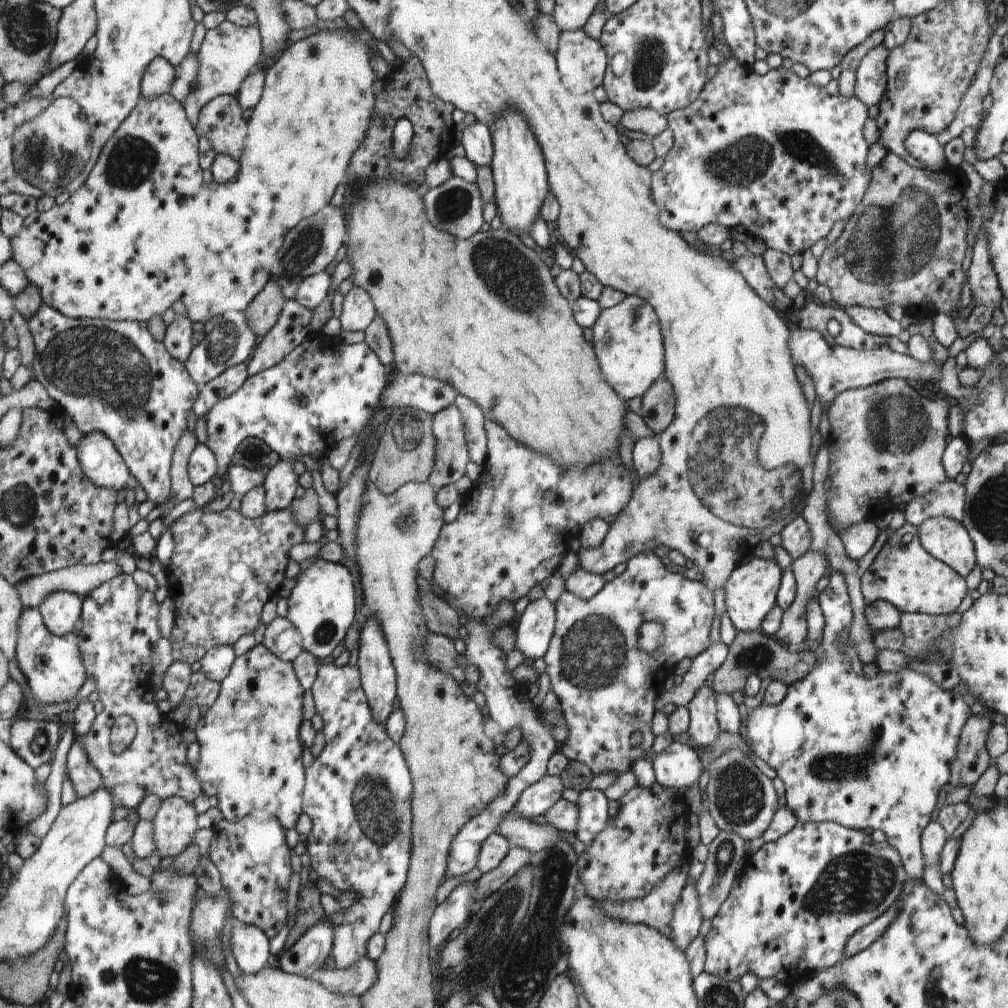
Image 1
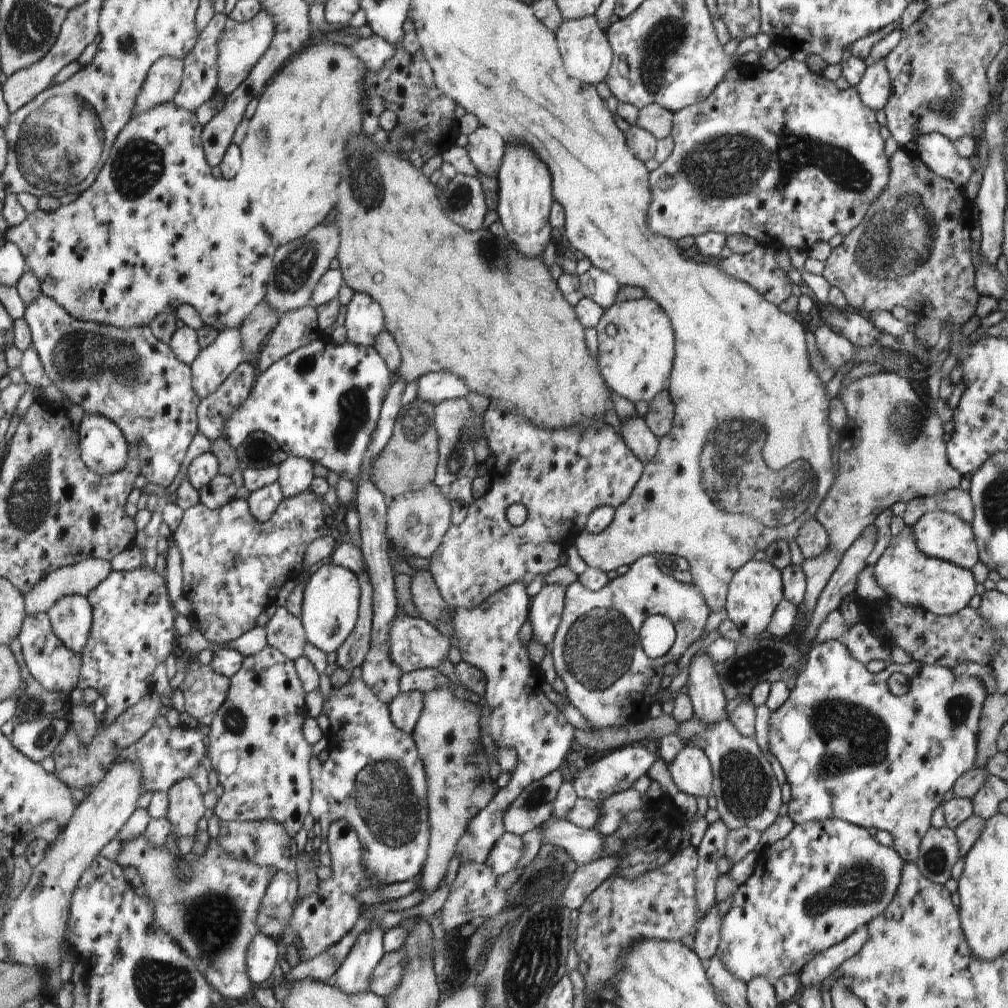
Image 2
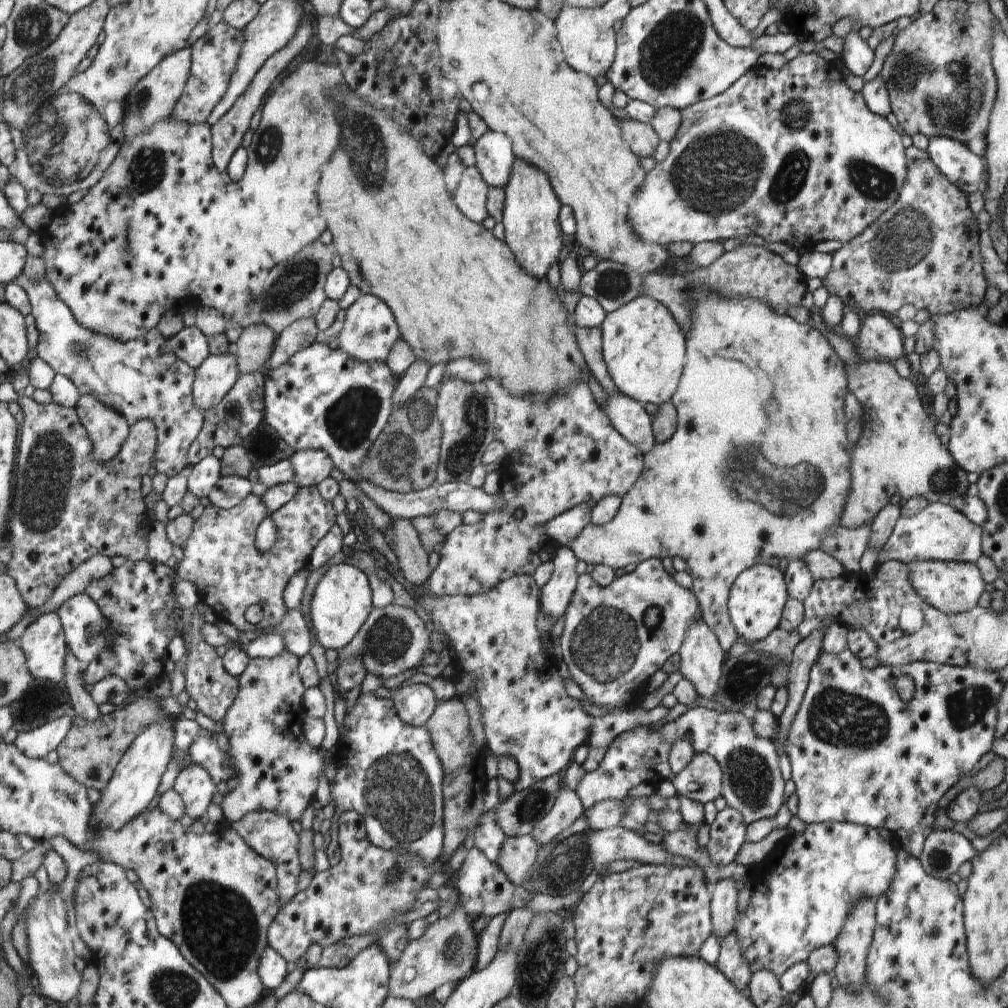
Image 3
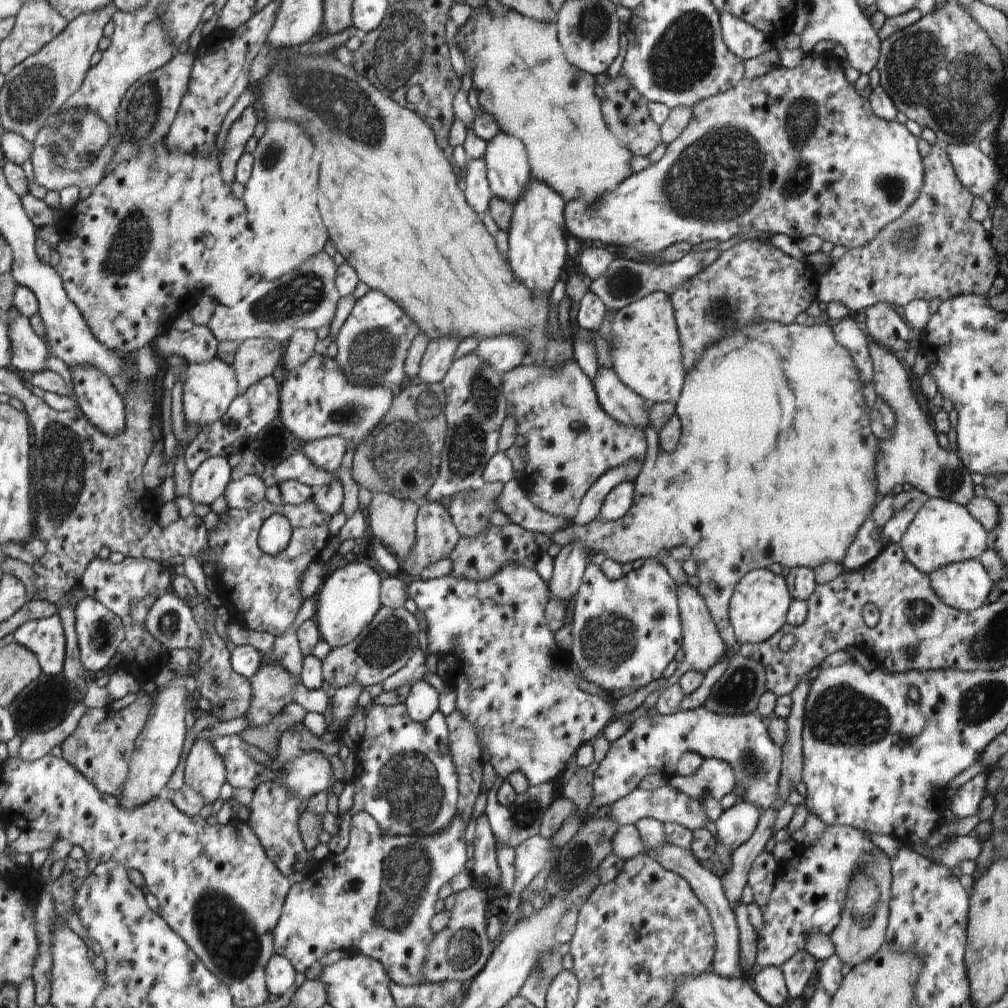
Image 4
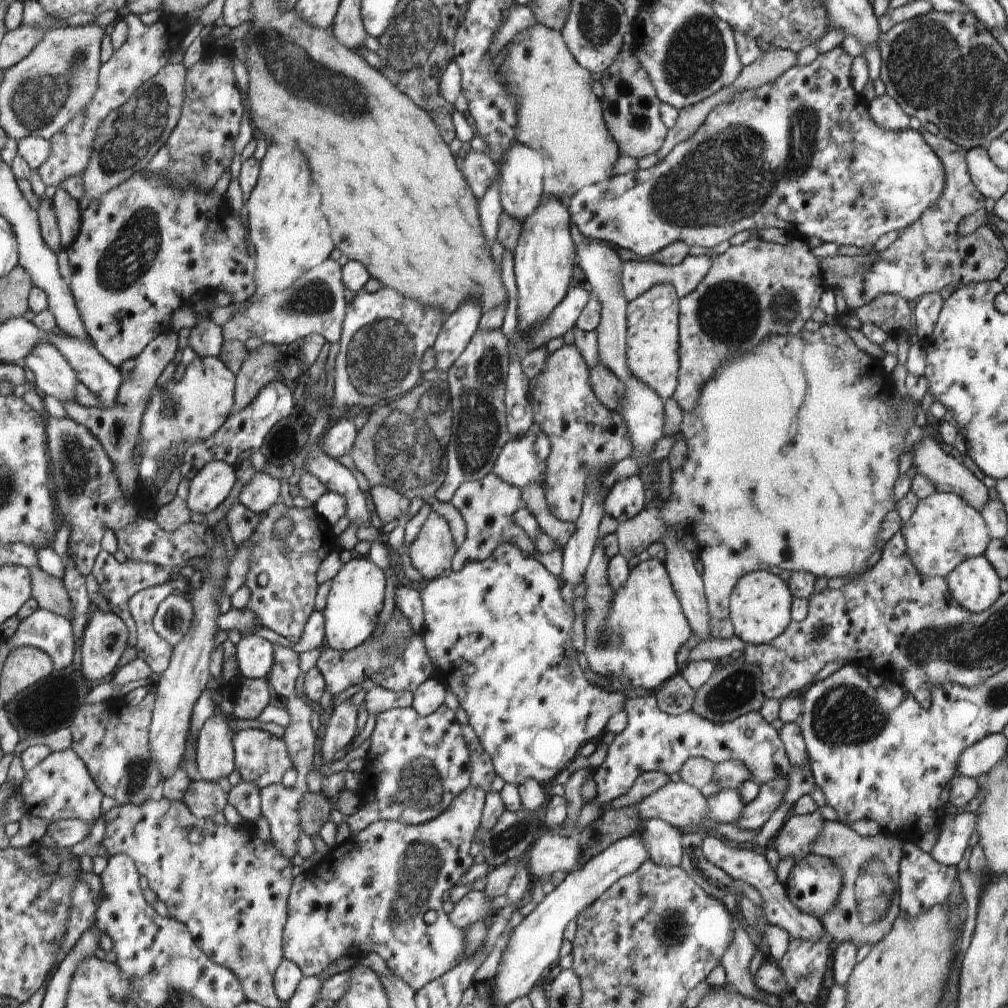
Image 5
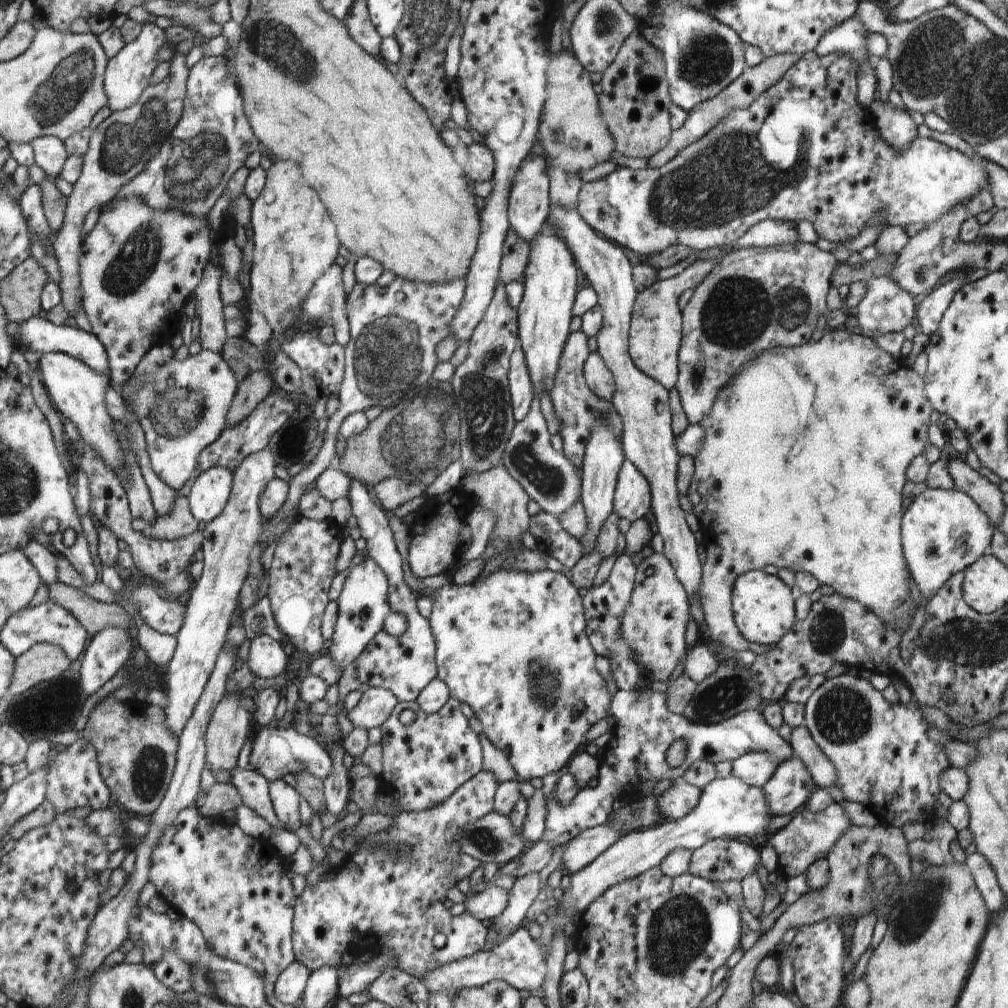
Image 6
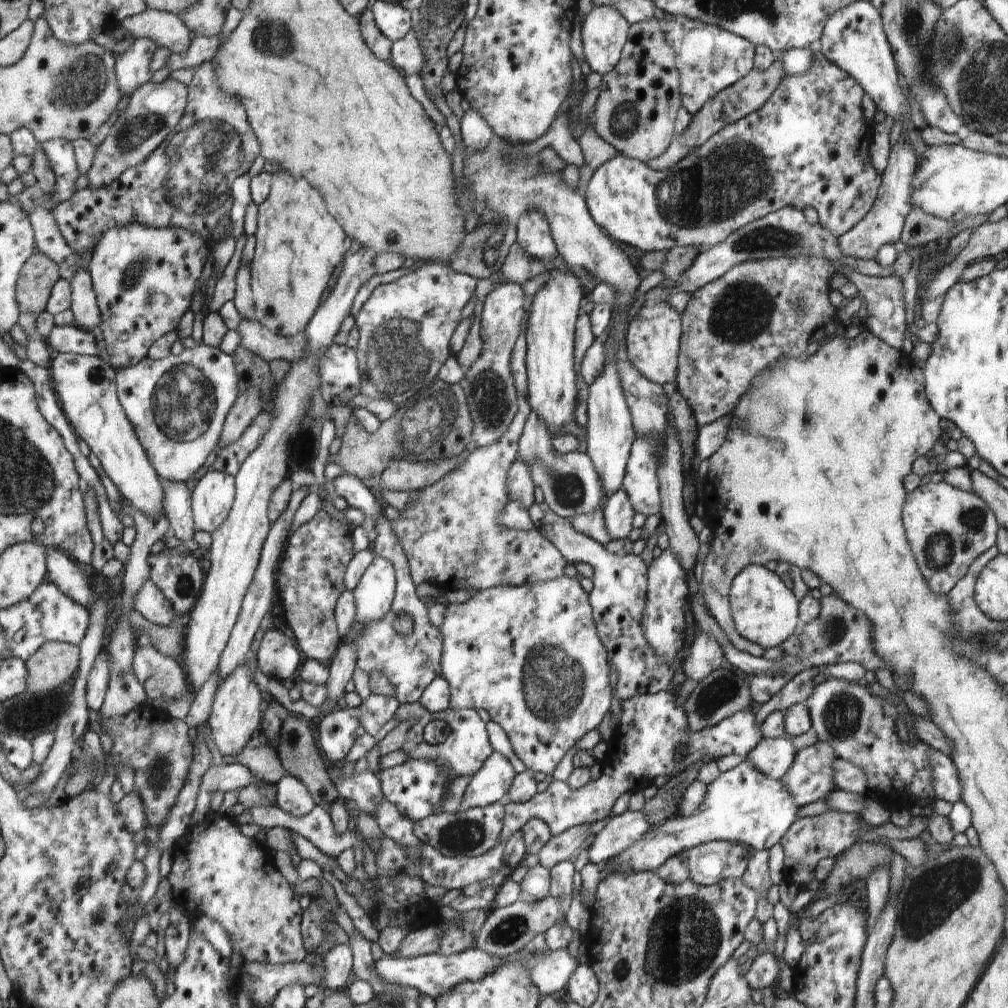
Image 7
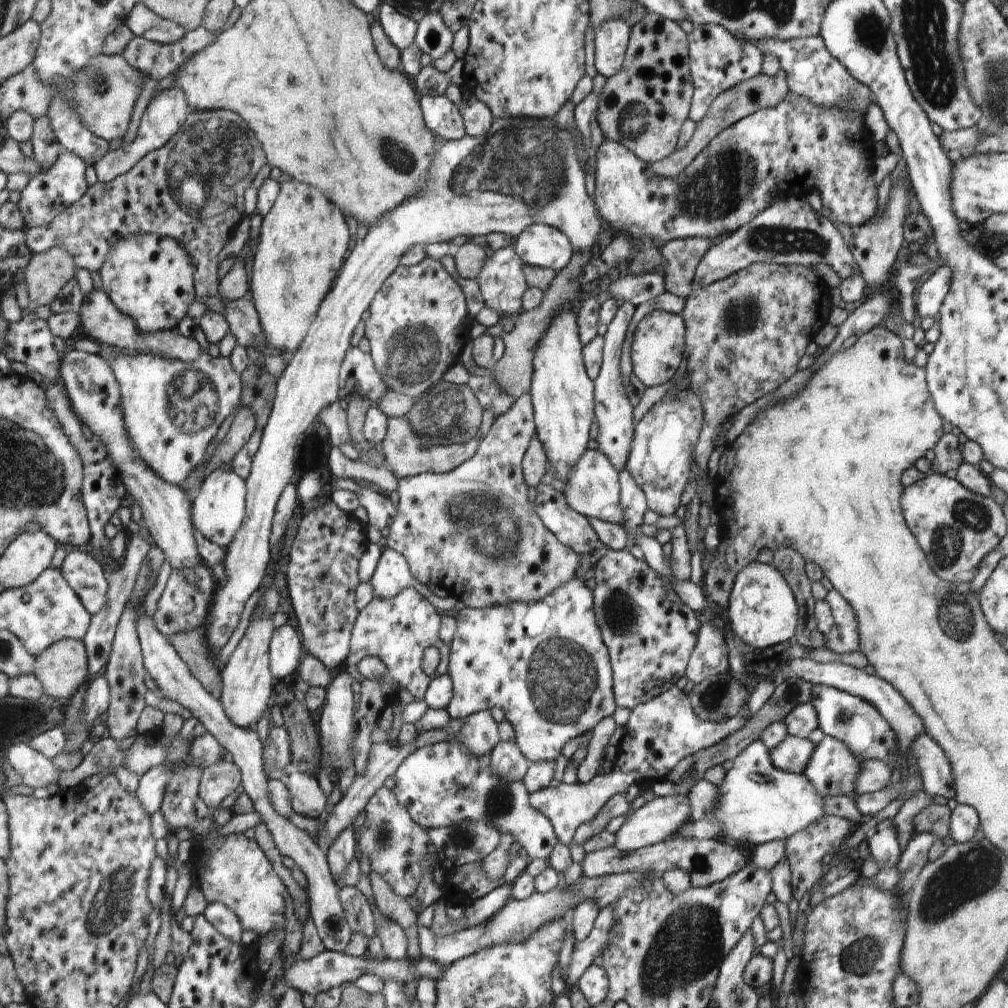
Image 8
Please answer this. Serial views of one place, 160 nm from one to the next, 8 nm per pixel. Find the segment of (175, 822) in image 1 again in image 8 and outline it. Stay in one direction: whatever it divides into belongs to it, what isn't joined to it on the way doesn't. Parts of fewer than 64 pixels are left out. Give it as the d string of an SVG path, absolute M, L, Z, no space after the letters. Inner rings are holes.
M272 617L252 618L248 631L236 645L226 666L221 670L221 689L218 700L228 718L240 728L252 728L266 712L268 698L272 694L272 673L270 669L270 642L274 633Z

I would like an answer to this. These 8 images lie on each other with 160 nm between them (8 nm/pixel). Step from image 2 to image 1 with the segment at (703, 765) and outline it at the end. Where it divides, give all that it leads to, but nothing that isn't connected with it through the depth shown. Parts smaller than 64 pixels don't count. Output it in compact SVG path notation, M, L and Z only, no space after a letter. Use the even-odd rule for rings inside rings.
M676 740L662 754L653 754L652 764L657 784L682 791L692 784L698 784L704 772L693 748Z

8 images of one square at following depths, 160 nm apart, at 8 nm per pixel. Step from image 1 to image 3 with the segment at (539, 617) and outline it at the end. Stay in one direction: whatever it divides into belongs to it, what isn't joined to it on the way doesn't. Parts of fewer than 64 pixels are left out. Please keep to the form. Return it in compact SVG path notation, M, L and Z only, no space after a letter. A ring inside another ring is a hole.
M559 546L556 558L554 558L554 572L550 580L542 587L543 608L550 614L554 623L557 623L562 615L567 613L567 607L571 604L571 598L579 584L576 570L578 560L575 552L568 546Z

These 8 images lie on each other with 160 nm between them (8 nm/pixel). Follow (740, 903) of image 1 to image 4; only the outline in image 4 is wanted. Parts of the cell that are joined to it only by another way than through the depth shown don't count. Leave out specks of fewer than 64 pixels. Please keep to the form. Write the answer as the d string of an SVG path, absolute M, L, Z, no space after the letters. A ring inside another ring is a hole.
M832 824L798 858L788 861L776 875L766 904L761 906L764 926L759 932L755 966L775 966L780 969L796 953L806 950L809 935L832 934L842 920L846 896L852 890L852 875L876 857L879 850L864 830Z

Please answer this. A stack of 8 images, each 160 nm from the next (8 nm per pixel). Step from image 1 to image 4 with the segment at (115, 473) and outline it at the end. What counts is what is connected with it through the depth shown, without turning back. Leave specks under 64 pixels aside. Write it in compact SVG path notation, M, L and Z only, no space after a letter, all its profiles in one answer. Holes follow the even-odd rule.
M69 367L75 402L86 417L105 435L118 437L126 428L126 403L113 382L92 367Z

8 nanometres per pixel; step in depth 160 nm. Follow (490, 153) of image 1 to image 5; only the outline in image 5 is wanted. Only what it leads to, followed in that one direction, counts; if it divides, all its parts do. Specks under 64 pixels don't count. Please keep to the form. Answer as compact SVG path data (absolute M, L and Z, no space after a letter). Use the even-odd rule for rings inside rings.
M520 142L512 145L501 160L501 169L497 180L503 212L512 218L517 218L520 222L523 222L526 217L530 217L544 196L544 172L546 172L546 164L544 164L543 155L539 151L532 150L532 147L527 147Z

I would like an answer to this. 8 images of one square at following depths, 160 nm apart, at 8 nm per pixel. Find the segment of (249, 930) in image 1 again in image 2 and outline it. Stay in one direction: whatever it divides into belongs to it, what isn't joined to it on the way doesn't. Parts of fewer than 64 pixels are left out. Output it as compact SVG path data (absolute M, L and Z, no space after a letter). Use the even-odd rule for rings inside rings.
M256 934L247 952L248 975L252 983L257 987L268 985L278 963L277 941L268 934Z

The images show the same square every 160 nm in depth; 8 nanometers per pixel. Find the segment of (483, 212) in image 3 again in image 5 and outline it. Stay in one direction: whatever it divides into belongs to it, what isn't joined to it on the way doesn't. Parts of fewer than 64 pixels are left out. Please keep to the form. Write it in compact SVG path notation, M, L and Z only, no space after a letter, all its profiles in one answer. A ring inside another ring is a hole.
M472 150L466 153L462 164L464 178L466 178L473 195L480 200L497 175L497 166L491 159L491 155Z

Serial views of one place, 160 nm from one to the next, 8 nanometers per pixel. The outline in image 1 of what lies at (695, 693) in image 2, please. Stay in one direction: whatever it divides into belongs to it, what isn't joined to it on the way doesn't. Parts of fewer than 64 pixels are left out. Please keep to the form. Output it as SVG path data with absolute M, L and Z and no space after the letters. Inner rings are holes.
M706 682L698 692L690 705L687 707L690 714L690 726L688 734L696 748L710 748L718 735L719 718L718 718L718 696L712 688L712 684Z

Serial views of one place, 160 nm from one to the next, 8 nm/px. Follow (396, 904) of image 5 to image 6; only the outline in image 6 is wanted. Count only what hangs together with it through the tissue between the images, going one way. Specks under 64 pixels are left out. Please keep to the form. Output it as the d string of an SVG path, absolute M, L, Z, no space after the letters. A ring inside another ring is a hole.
M481 770L480 773L467 781L442 805L417 813L402 811L392 817L392 824L386 829L369 836L373 847L359 847L356 852L348 855L340 867L334 870L334 876L324 878L316 884L307 884L304 891L297 897L294 916L295 959L312 970L322 967L338 968L342 954L354 948L352 934L356 940L364 940L366 948L375 955L391 953L395 964L407 975L422 979L428 973L450 965L454 961L472 957L484 948L489 930L482 921L468 913L452 915L444 906L446 890L456 882L453 863L456 854L460 852L459 839L466 825L471 825L487 816L494 810L494 798L500 782L490 771ZM389 844L401 847L403 851L399 858L389 854ZM442 932L446 936L446 943L442 948L436 948L432 943L434 934Z

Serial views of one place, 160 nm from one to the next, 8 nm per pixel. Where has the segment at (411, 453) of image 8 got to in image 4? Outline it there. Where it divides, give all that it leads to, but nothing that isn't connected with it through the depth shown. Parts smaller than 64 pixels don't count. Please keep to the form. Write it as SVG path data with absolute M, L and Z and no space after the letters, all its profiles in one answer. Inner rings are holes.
M373 493L370 507L364 509L372 538L381 540L398 558L400 564L406 561L416 546L415 518L418 516L419 504L414 500L400 499L388 493Z

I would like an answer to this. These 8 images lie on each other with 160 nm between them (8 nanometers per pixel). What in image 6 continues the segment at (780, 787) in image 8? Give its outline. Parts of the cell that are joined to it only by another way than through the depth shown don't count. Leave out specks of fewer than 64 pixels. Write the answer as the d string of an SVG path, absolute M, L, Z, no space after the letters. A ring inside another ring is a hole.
M736 776L714 779L702 789L699 804L686 817L672 821L663 820L653 827L632 831L620 836L598 858L592 859L585 867L570 875L570 886L563 890L562 898L555 911L545 923L539 924L540 937L535 941L547 956L551 950L551 940L557 929L573 926L574 914L582 914L611 886L633 879L644 871L658 868L664 857L676 847L693 851L715 838L747 836L748 842L761 846L768 837L767 824L772 816L767 812L767 795L761 788L742 782Z

